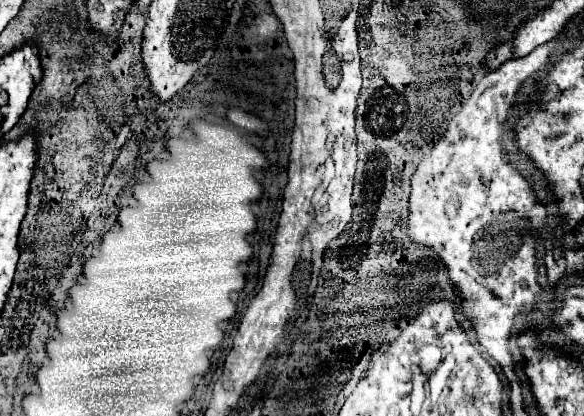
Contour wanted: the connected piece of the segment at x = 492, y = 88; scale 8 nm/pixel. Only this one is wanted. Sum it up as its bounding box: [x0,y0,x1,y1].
[408,39,560,355]

